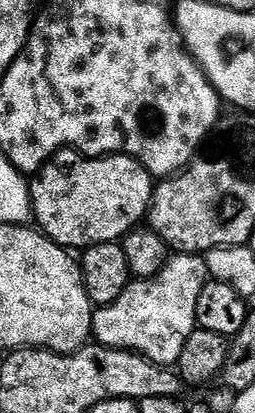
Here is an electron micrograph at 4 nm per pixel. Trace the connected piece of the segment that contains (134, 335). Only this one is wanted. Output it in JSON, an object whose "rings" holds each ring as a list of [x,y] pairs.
{"rings":[[[194,253],[168,256],[152,277],[132,280],[121,297],[108,305],[98,306],[91,315],[91,331],[100,345],[140,353],[145,359],[164,367],[178,366],[185,339],[193,335],[197,315],[197,295],[209,279],[207,263]]]}

